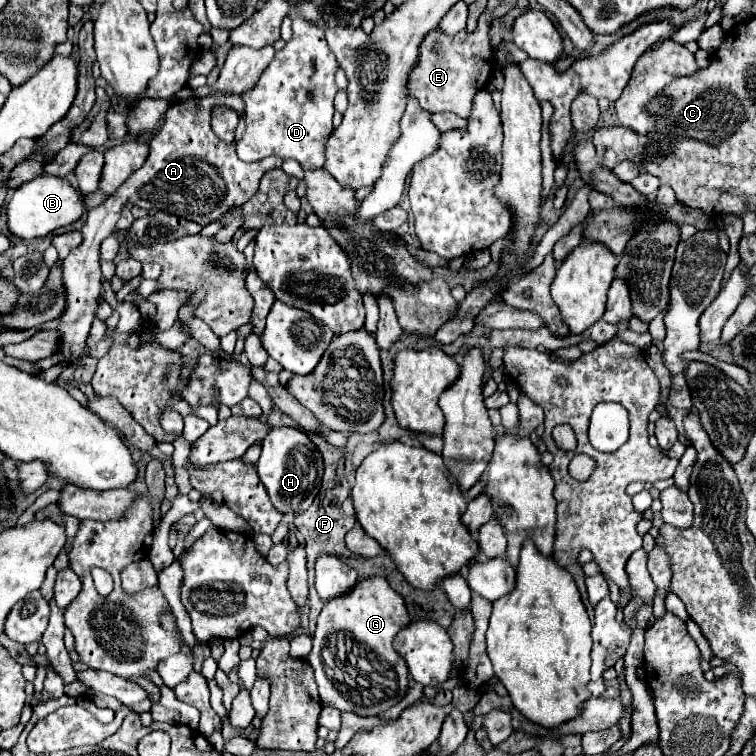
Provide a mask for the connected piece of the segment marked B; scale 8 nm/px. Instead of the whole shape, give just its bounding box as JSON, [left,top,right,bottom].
[8,174,88,240]

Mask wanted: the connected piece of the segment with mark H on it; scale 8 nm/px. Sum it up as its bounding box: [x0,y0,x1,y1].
[256,426,324,514]

